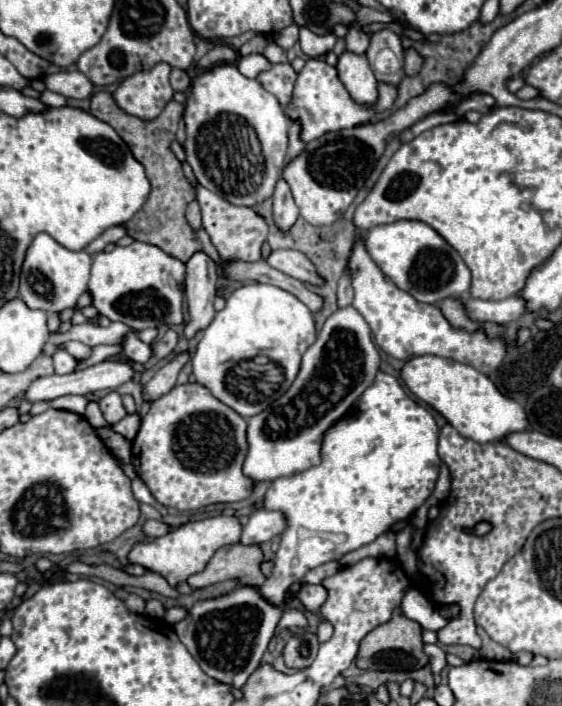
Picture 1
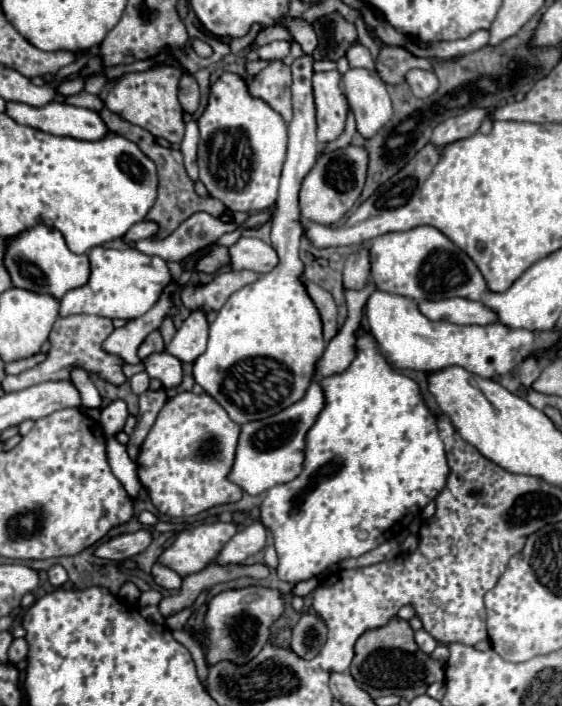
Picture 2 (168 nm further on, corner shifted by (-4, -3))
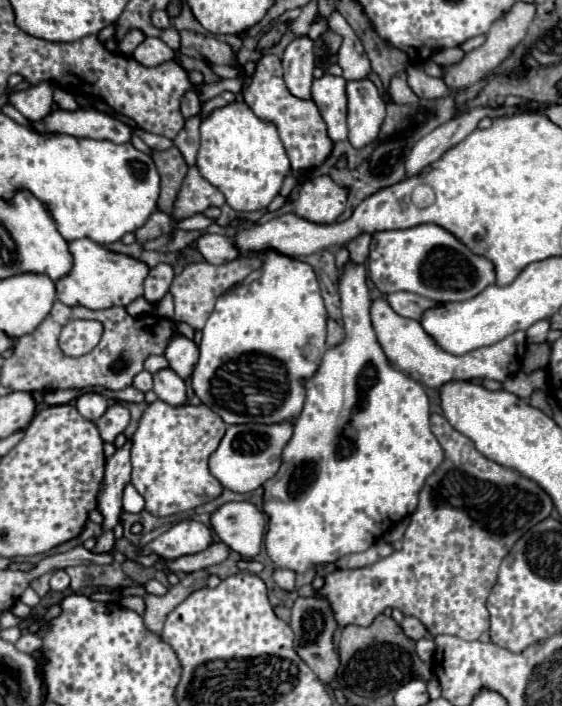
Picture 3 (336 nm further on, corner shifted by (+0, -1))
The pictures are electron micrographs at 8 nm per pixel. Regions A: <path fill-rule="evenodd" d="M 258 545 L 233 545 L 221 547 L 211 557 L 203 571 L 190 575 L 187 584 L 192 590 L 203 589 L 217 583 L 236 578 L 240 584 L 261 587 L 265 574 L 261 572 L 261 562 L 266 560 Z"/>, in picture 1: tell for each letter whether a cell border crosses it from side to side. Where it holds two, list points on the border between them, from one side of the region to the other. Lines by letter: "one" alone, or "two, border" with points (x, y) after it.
A: one

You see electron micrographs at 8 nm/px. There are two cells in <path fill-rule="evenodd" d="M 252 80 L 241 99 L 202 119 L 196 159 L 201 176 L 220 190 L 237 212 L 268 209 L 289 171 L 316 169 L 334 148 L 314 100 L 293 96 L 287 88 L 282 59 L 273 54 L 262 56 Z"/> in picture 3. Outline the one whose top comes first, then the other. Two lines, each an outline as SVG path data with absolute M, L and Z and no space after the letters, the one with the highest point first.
M273 54L262 56L257 62L252 80L249 88L240 95L240 98L246 102L257 119L273 124L277 128L292 170L297 173L299 170L316 169L327 161L334 148L333 140L329 138L327 124L314 100L293 96L287 88L284 82L282 59Z
M241 99L217 109L208 118L202 119L196 165L199 167L201 176L220 190L229 207L237 212L255 212L256 210L268 209L273 199L280 194L283 179L292 170L287 151L285 151L281 138L278 136L277 128L273 124L257 119L246 102Z

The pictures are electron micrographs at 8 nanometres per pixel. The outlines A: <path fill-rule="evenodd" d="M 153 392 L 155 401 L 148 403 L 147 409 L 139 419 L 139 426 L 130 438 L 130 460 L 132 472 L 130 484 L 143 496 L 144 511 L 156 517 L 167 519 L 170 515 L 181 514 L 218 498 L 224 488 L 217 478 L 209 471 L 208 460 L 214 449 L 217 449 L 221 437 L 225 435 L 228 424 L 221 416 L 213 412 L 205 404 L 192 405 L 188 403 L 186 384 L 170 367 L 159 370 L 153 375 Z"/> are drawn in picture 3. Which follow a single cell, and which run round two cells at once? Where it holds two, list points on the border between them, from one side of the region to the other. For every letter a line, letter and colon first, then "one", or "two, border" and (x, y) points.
A: two, border (156, 399), (161, 399), (173, 406), (187, 403)

